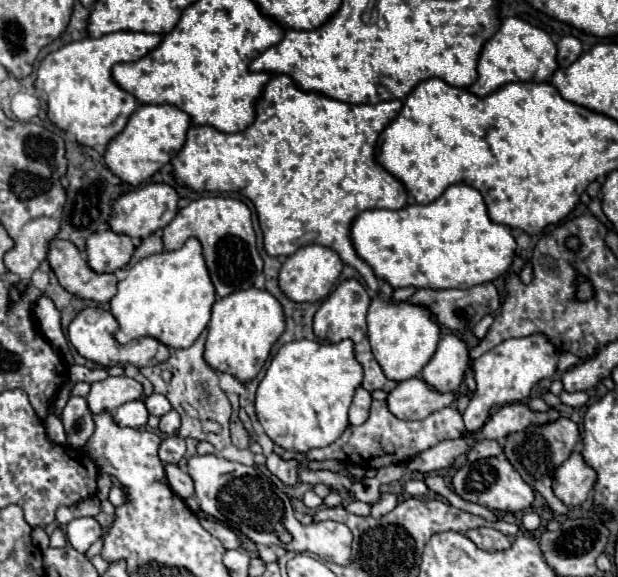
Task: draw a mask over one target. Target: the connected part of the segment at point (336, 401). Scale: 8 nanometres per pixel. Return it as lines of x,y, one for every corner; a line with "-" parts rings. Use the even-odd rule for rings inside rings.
294,340
284,344
272,358
258,390
256,416
268,438
292,452
308,452
332,444
348,426
348,408
354,390
362,382
362,366
354,360
350,340
324,344

